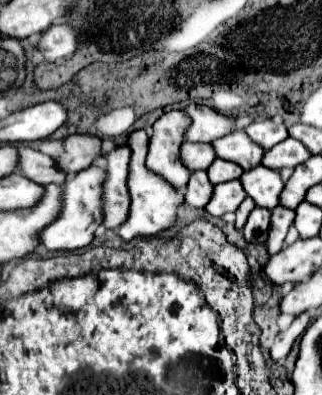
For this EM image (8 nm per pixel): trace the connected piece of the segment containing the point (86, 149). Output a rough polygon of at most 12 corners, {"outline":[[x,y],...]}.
{"outline":[[67,136],[55,158],[67,176],[93,164],[101,154],[95,136]]}

